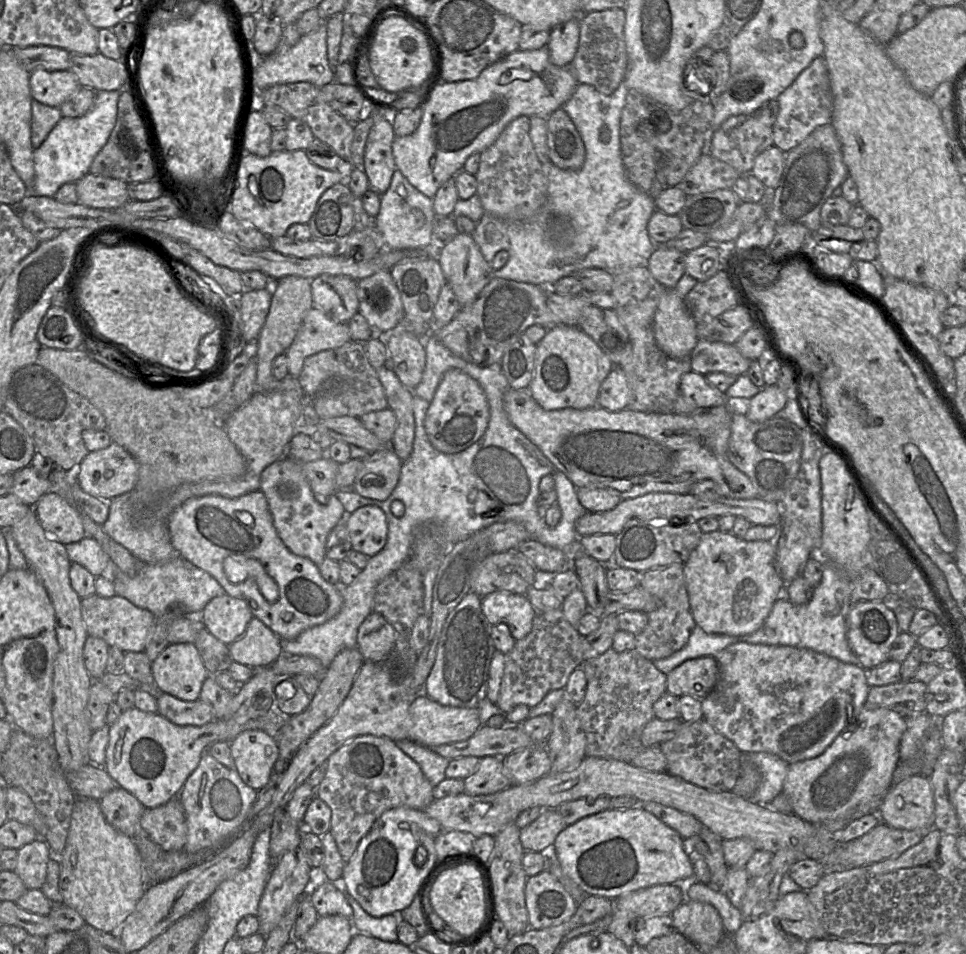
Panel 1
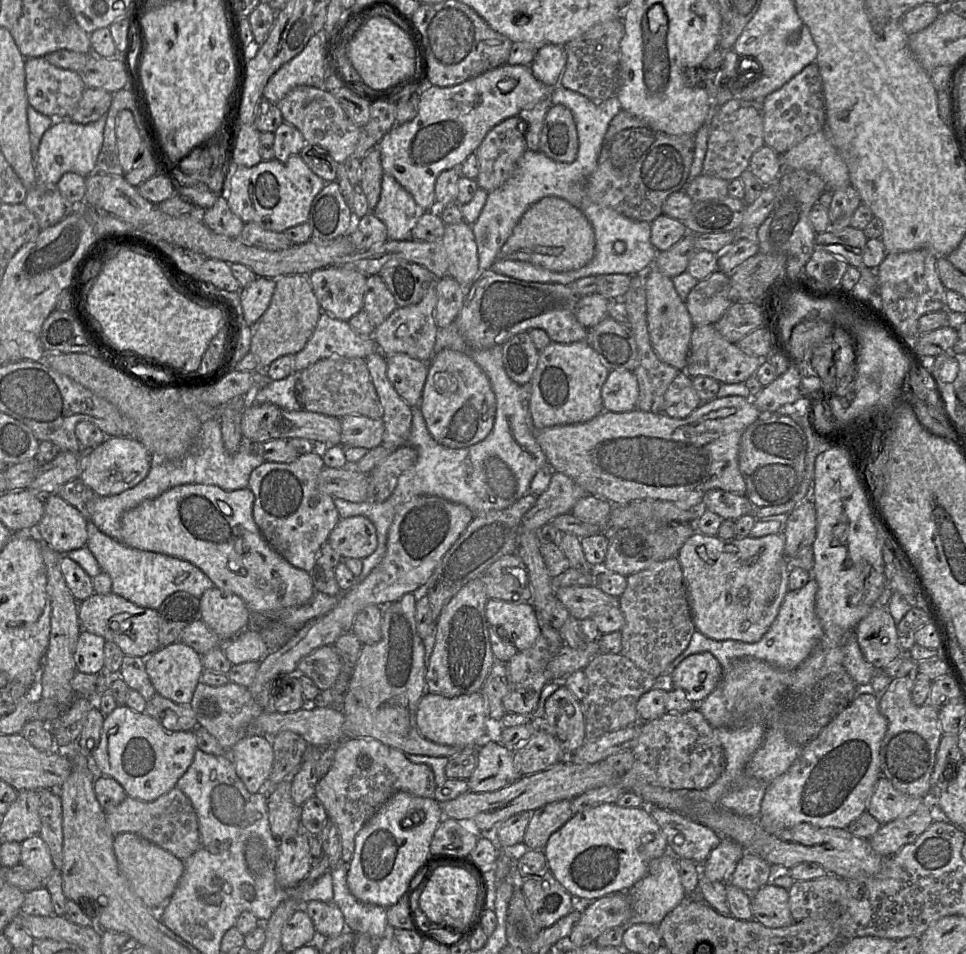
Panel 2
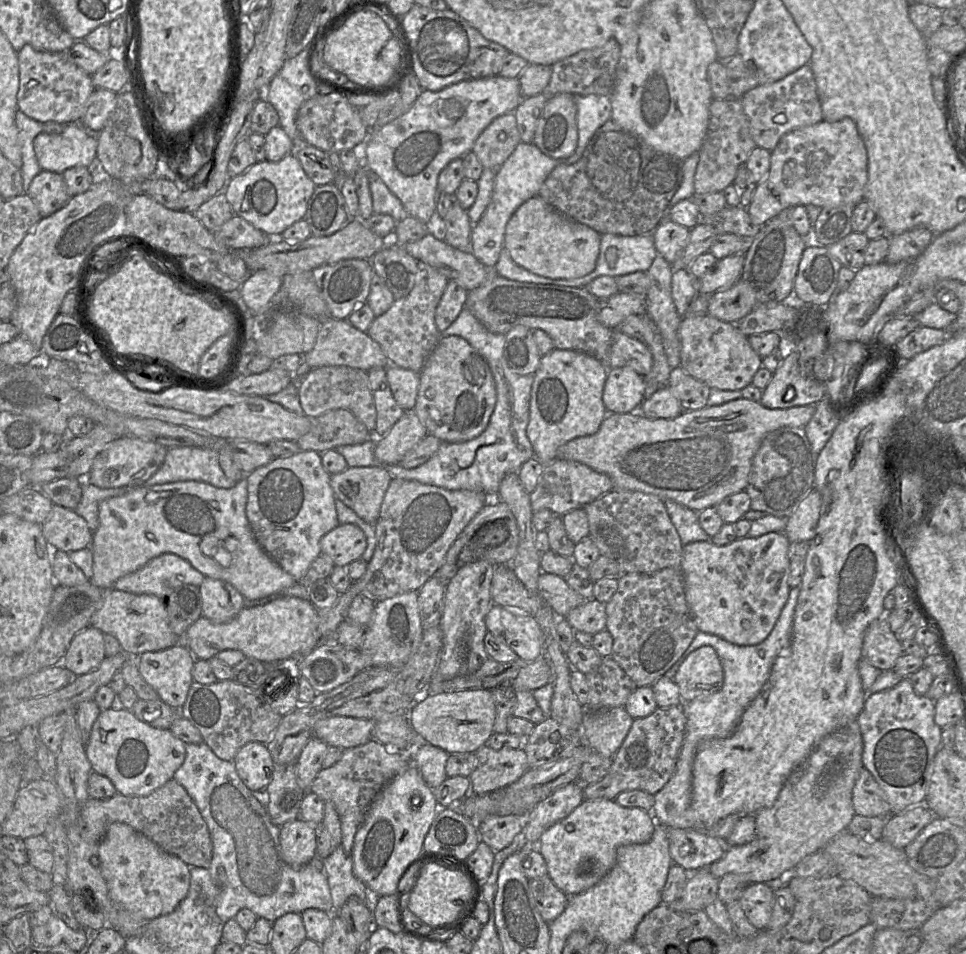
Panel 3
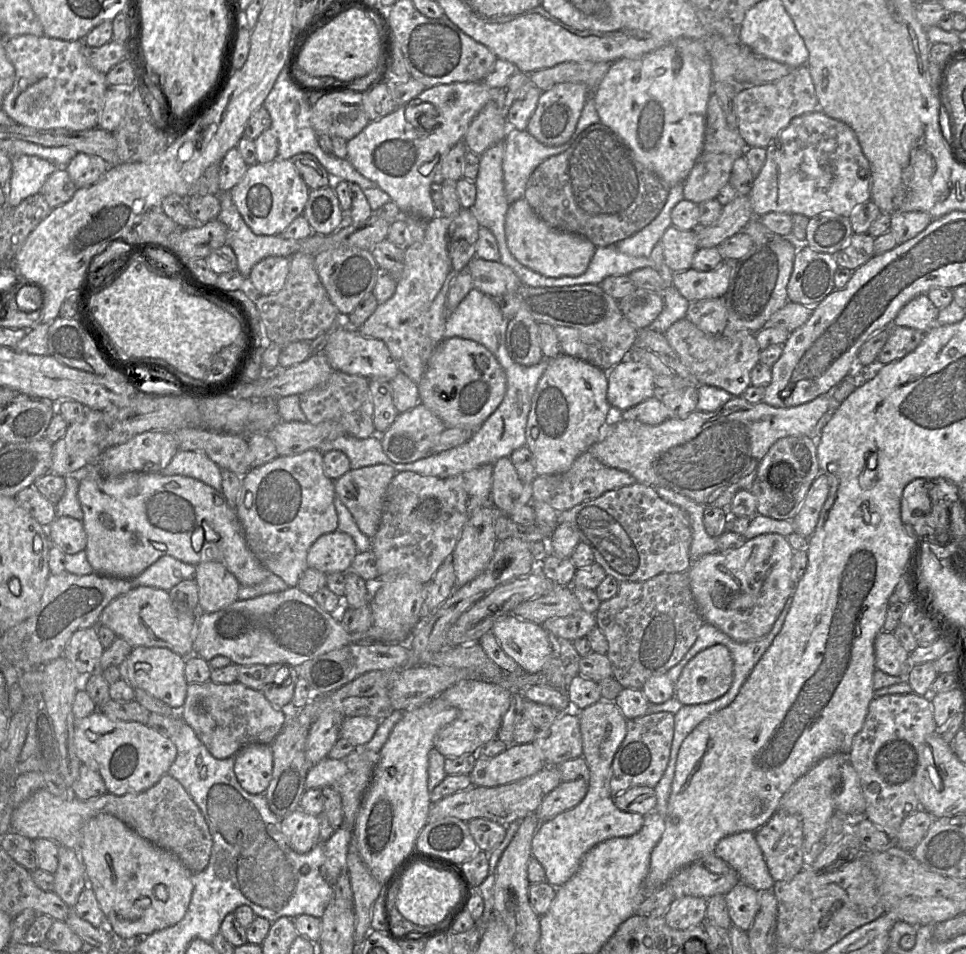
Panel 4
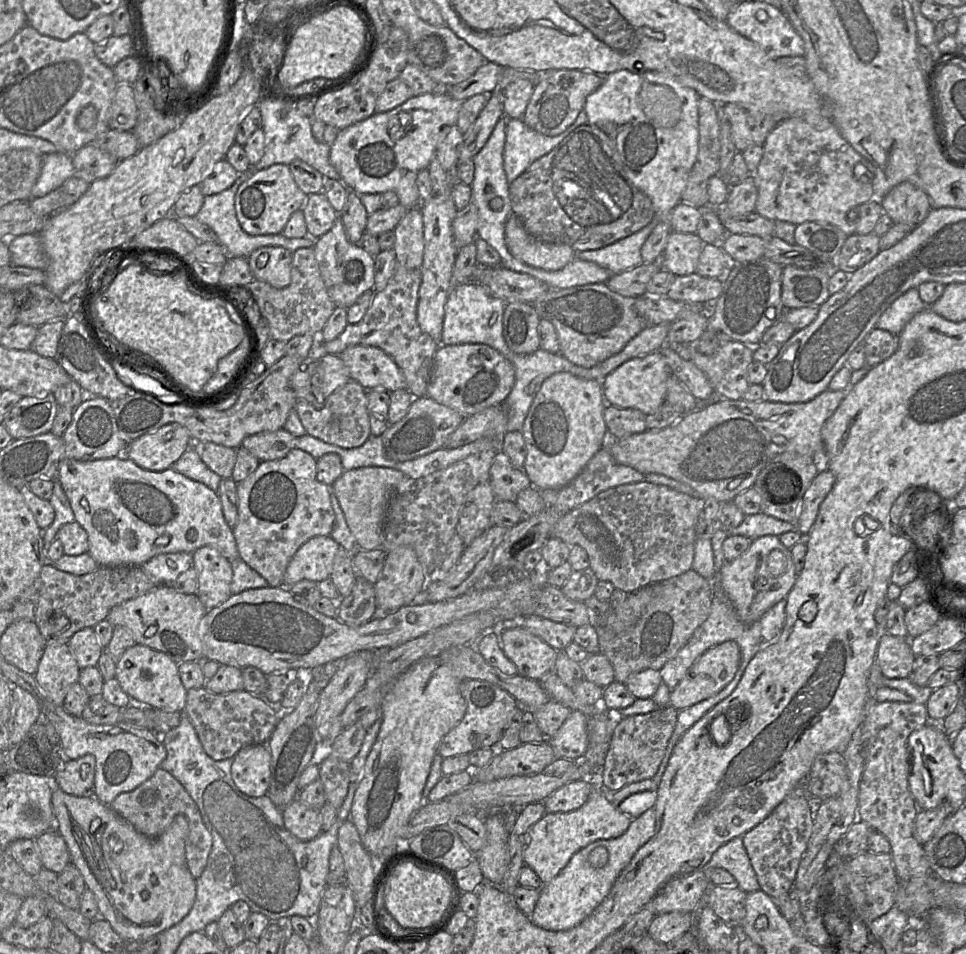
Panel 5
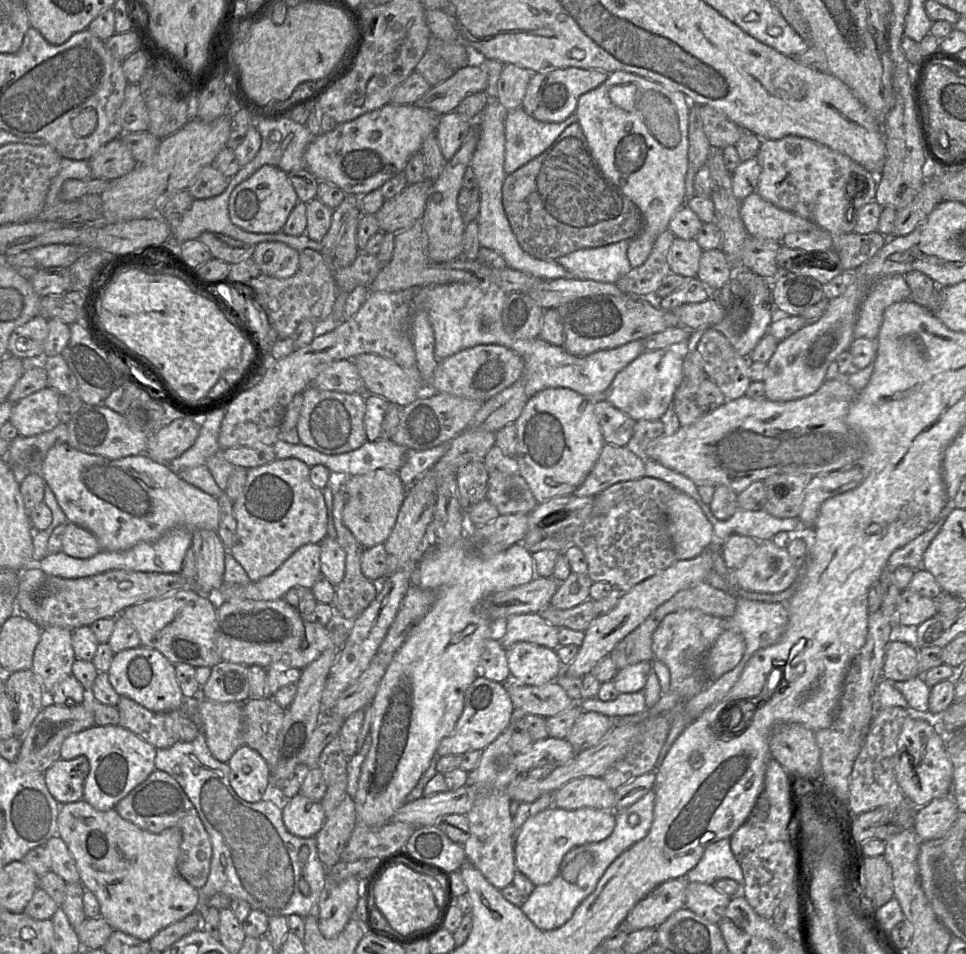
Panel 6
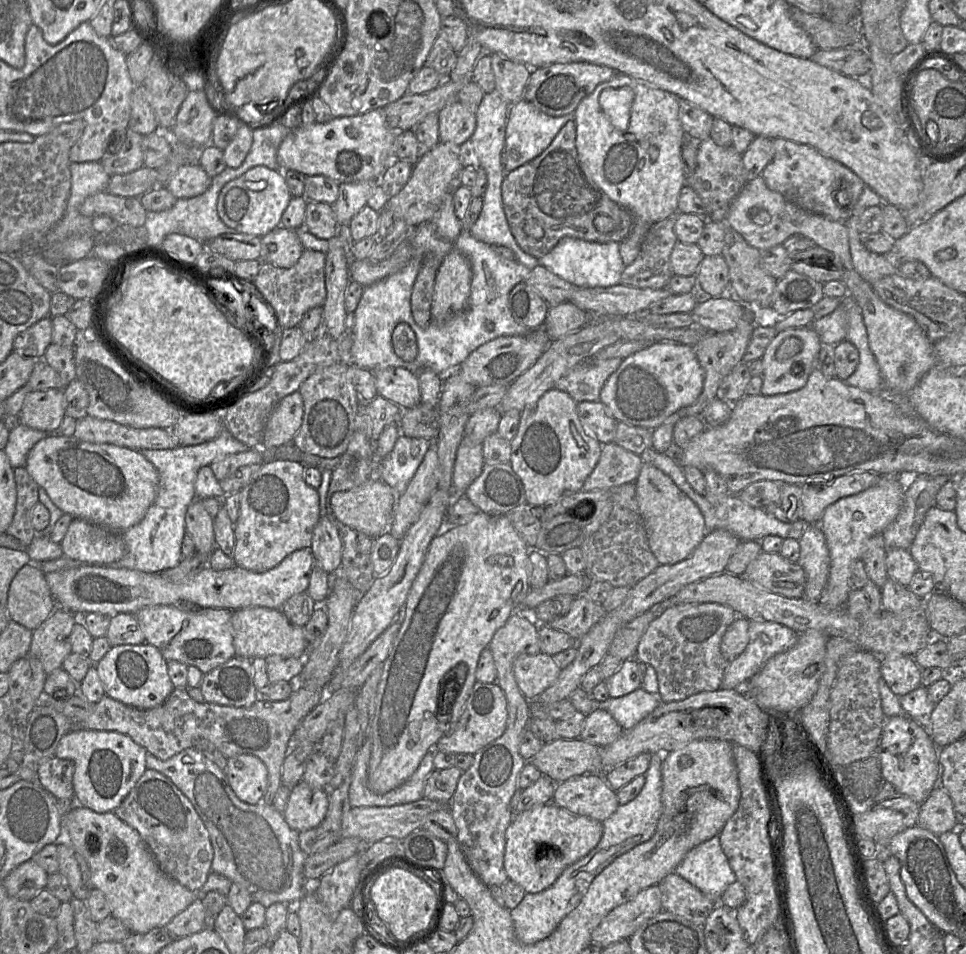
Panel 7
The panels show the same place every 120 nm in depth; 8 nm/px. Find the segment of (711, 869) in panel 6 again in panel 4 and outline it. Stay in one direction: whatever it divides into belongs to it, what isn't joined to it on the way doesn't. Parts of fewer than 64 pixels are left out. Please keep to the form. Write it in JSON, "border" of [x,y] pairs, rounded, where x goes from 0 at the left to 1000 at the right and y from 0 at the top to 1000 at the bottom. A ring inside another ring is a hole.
{"border":[[[769,871],[749,877],[741,886],[739,895],[763,914],[767,926],[784,934],[799,932],[802,927],[782,872]]]}

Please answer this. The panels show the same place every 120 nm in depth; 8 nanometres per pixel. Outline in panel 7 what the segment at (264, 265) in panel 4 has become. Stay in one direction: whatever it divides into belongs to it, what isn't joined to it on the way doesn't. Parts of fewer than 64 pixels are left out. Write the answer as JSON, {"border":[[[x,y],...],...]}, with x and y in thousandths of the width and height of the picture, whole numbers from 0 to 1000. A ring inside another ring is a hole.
{"border":[[[290,236],[270,248],[269,275],[289,281],[301,281],[313,267],[315,260],[308,241],[297,240]]]}

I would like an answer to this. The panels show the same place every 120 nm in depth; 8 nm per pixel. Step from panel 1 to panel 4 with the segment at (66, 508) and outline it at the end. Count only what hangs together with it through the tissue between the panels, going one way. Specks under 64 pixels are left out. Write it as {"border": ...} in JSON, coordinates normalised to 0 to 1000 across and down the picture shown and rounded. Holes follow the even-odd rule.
{"border":[[[59,541],[49,552],[49,559],[54,571],[67,581],[76,582],[89,577],[90,560],[85,546]]]}

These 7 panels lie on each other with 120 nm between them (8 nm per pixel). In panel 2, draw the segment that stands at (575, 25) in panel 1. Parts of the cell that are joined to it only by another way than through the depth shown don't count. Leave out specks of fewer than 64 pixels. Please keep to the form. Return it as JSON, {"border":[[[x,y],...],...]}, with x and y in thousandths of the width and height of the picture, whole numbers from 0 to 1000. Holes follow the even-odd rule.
{"border":[[[566,46],[555,53],[549,71],[556,84],[575,91],[579,88],[586,62],[584,47]]]}

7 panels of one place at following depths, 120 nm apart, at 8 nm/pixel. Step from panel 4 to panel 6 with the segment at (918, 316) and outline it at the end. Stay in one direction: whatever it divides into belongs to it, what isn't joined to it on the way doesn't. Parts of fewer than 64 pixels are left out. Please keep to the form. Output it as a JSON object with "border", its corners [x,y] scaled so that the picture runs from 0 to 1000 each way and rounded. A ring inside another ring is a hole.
{"border":[[[928,287],[909,294],[890,320],[884,355],[907,356],[916,324],[927,317],[940,314],[942,308],[936,288]]]}

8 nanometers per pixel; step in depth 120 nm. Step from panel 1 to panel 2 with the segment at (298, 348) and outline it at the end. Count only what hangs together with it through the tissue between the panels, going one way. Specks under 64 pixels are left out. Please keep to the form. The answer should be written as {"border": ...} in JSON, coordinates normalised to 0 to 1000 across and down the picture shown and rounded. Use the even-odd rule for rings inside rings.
{"border":[[[333,327],[317,362],[303,373],[303,391],[311,391],[332,376],[345,373],[379,376],[390,368],[386,354],[372,351],[360,336]]]}

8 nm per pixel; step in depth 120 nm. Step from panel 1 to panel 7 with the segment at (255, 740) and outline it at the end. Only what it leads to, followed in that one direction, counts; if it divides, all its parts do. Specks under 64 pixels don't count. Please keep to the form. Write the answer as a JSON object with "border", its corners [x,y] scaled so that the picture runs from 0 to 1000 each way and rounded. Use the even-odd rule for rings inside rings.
{"border":[[[265,792],[236,795],[233,812],[243,833],[257,843],[270,842],[277,822],[275,802]]]}

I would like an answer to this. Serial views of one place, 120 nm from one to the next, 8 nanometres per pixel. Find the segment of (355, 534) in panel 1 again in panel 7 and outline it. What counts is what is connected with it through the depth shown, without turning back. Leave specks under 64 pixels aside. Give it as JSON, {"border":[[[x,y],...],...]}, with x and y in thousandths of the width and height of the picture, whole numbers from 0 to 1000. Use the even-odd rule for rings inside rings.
{"border":[[[314,574],[304,578],[303,580],[299,581],[297,584],[295,584],[287,593],[284,595],[271,600],[261,600],[256,596],[253,596],[246,592],[243,592],[242,594],[234,597],[222,597],[215,593],[212,593],[209,595],[202,604],[200,604],[198,607],[188,610],[188,611],[178,611],[173,608],[171,608],[165,601],[151,601],[144,597],[136,597],[130,595],[117,595],[112,593],[101,593],[101,592],[93,592],[93,591],[85,591],[81,594],[58,599],[58,600],[52,600],[47,602],[48,609],[50,611],[52,621],[58,631],[58,634],[60,637],[67,638],[78,645],[82,645],[81,650],[84,648],[84,645],[88,645],[90,643],[102,643],[110,645],[114,648],[123,645],[123,644],[140,644],[145,638],[154,636],[154,635],[161,635],[161,634],[187,634],[187,635],[201,635],[204,637],[229,637],[229,638],[236,638],[239,640],[257,637],[257,636],[275,636],[275,637],[282,637],[282,638],[291,638],[293,633],[302,625],[317,621],[319,613],[320,613],[320,606],[321,601],[323,599],[324,593],[326,592],[326,586],[324,584],[324,581],[321,577],[321,574]]]}

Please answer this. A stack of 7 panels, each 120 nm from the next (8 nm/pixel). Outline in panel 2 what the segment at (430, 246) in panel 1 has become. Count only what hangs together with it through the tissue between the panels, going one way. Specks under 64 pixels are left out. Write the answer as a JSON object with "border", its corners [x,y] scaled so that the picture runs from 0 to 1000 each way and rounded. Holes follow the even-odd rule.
{"border":[[[398,180],[386,224],[399,235],[402,252],[427,251],[425,242],[436,223],[428,205],[406,183]]]}

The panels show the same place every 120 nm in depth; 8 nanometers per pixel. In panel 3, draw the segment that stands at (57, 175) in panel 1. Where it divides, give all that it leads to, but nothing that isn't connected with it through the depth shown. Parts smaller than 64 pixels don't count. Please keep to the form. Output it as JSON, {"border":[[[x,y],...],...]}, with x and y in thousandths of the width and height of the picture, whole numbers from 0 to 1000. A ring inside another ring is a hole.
{"border":[[[83,129],[68,130],[64,140],[50,140],[42,138],[35,146],[35,158],[45,179],[65,182],[76,175],[92,175],[100,165],[100,140],[91,139]]]}

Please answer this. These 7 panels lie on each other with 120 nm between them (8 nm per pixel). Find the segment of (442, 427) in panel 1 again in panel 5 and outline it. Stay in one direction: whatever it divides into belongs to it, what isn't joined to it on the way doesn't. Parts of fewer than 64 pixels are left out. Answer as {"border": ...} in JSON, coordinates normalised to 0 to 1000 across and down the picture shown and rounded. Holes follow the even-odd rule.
{"border":[[[498,360],[457,361],[449,372],[442,415],[483,437],[520,423],[532,401],[531,382],[508,363]]]}

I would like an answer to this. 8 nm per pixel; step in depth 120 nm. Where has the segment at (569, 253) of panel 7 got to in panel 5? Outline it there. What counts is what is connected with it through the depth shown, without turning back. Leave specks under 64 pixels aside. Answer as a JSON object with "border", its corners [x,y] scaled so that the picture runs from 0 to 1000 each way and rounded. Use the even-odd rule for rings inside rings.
{"border":[[[677,225],[664,241],[624,260],[598,264],[596,269],[616,275],[629,282],[634,288],[661,279],[666,275],[664,259],[679,235],[680,230]]]}

